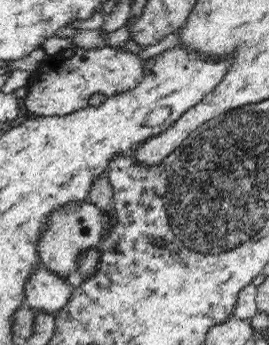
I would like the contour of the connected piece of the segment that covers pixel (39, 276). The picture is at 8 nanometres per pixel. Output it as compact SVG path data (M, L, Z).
M39 268L26 282L24 302L39 312L55 314L67 306L72 290L67 276Z

